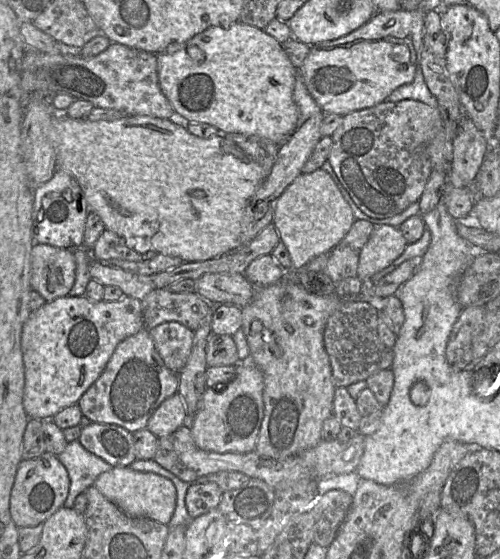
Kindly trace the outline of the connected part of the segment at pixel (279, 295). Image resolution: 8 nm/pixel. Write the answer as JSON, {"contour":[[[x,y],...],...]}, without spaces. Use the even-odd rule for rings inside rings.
{"contour":[[[283,278],[271,285],[254,286],[249,303],[241,308],[241,330],[250,352],[251,364],[263,374],[264,414],[254,451],[261,456],[284,460],[317,446],[324,421],[333,415],[334,384],[331,362],[324,346],[324,329],[330,315],[344,300],[336,293],[321,296],[308,292],[300,283]]]}

